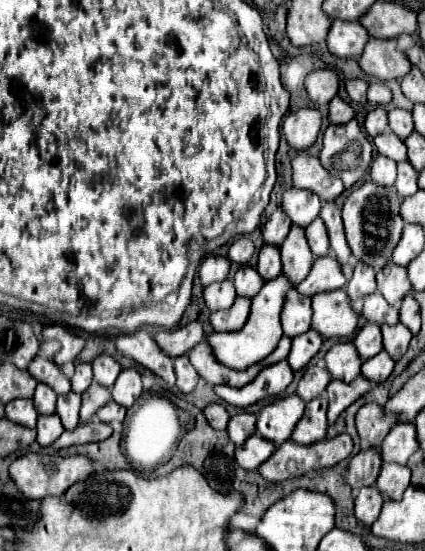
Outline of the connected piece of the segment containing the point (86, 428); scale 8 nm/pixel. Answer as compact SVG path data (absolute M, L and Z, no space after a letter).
M84 423L78 425L74 431L64 431L56 441L54 441L54 449L66 449L72 445L84 445L84 443L92 443L92 441L102 441L108 437L108 427L104 423Z

